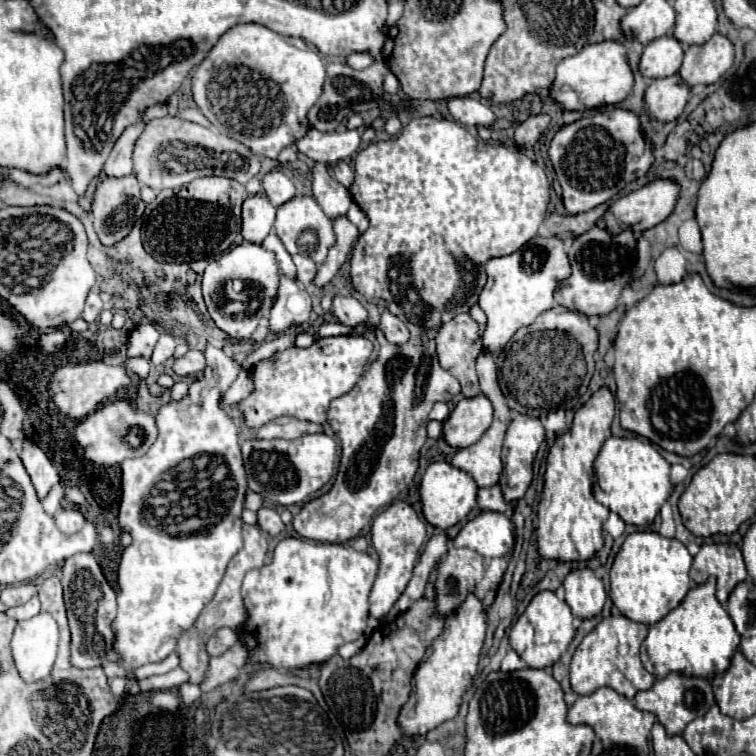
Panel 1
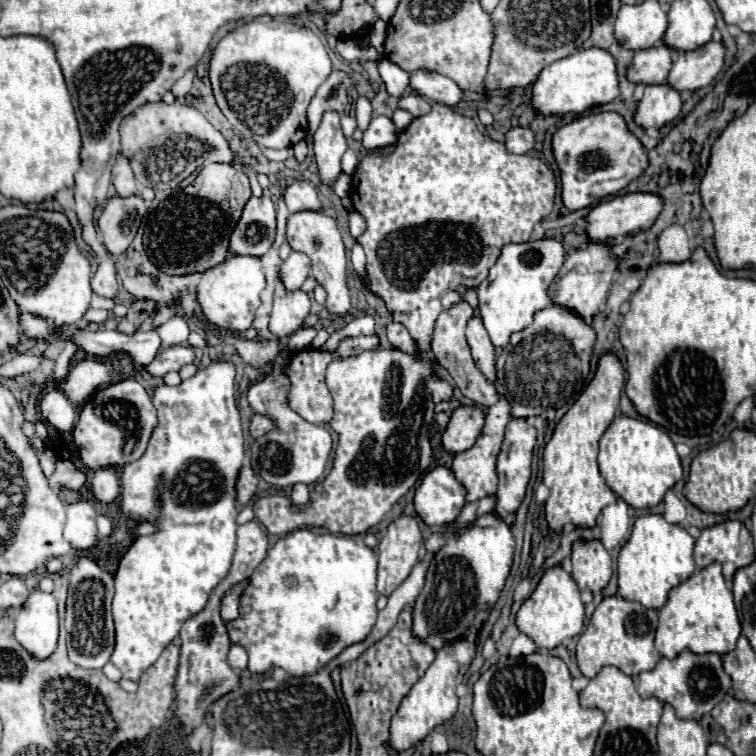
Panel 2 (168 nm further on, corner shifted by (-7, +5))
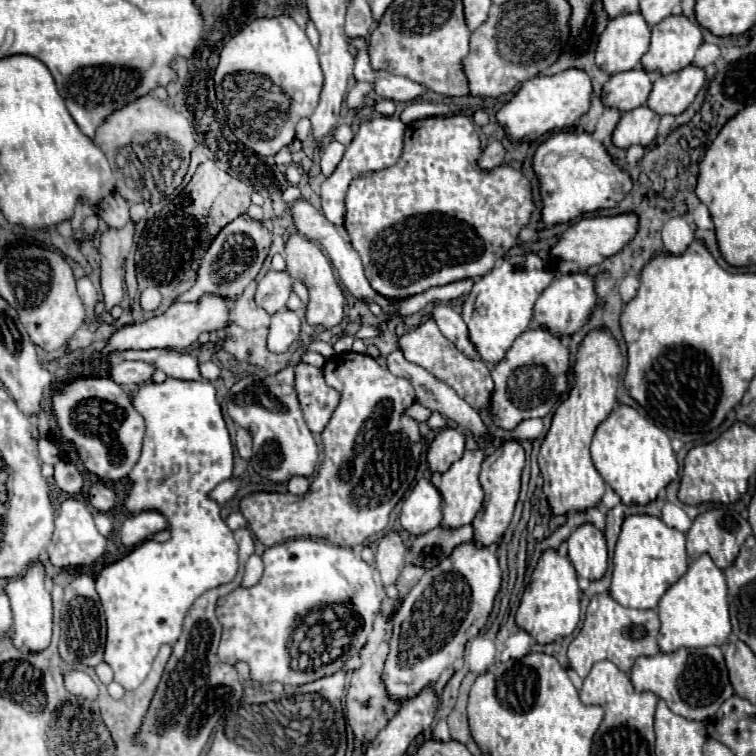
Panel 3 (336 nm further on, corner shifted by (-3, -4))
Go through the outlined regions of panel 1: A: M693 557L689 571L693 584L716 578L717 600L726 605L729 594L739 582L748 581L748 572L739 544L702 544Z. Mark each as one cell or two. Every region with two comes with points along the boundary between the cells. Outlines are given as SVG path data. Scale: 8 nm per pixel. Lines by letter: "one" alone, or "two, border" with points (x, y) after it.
A: one

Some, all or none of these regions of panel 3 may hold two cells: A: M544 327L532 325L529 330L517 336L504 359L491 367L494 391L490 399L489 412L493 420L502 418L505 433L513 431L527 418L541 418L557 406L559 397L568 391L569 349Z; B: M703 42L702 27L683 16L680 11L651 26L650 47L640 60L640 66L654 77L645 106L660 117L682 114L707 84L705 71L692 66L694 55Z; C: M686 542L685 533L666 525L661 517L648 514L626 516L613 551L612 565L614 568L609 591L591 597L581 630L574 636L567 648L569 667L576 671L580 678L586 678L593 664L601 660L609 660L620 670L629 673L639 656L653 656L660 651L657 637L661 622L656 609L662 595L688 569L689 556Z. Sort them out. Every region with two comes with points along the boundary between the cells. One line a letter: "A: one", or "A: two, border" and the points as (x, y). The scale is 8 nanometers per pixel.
A: one
B: two, border (691, 65), (687, 65), (678, 71), (653, 76)
C: two, border (609, 591), (621, 605), (642, 609), (653, 608), (655, 610)

